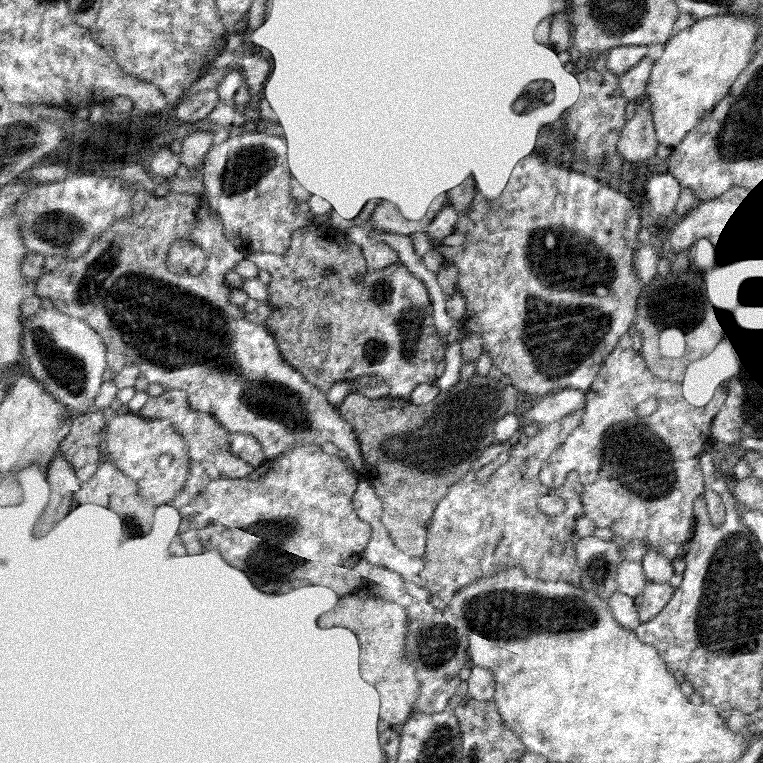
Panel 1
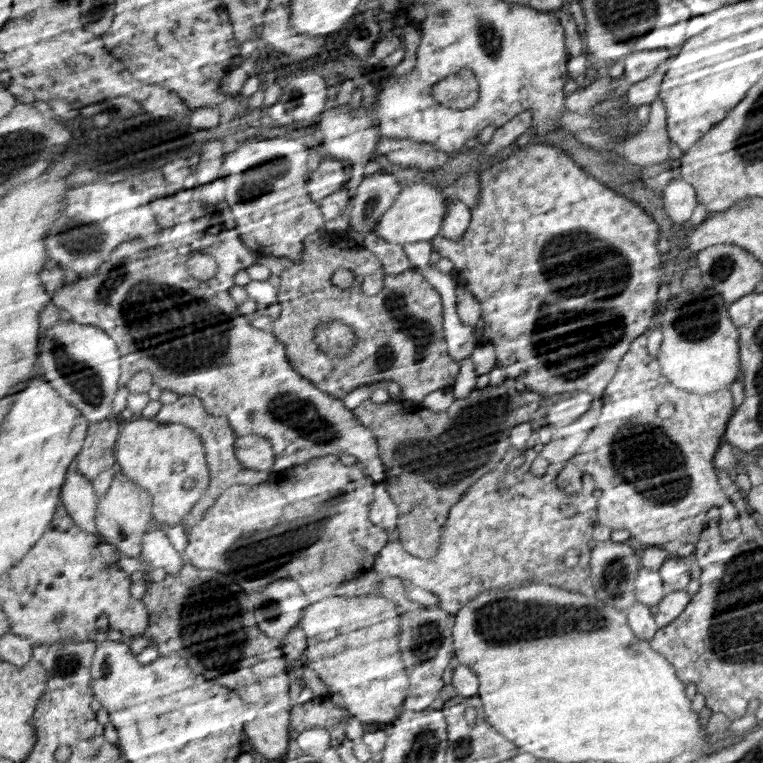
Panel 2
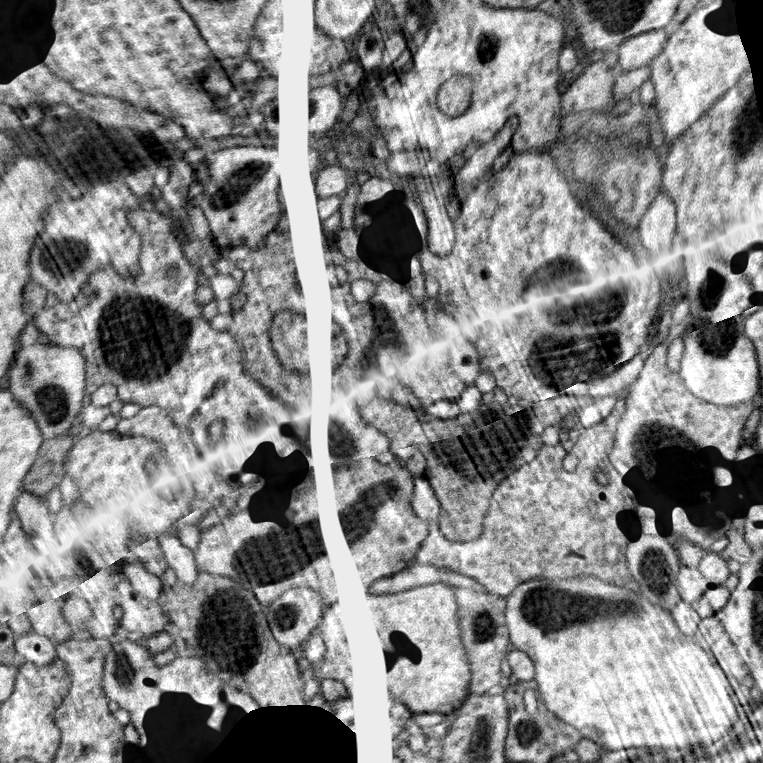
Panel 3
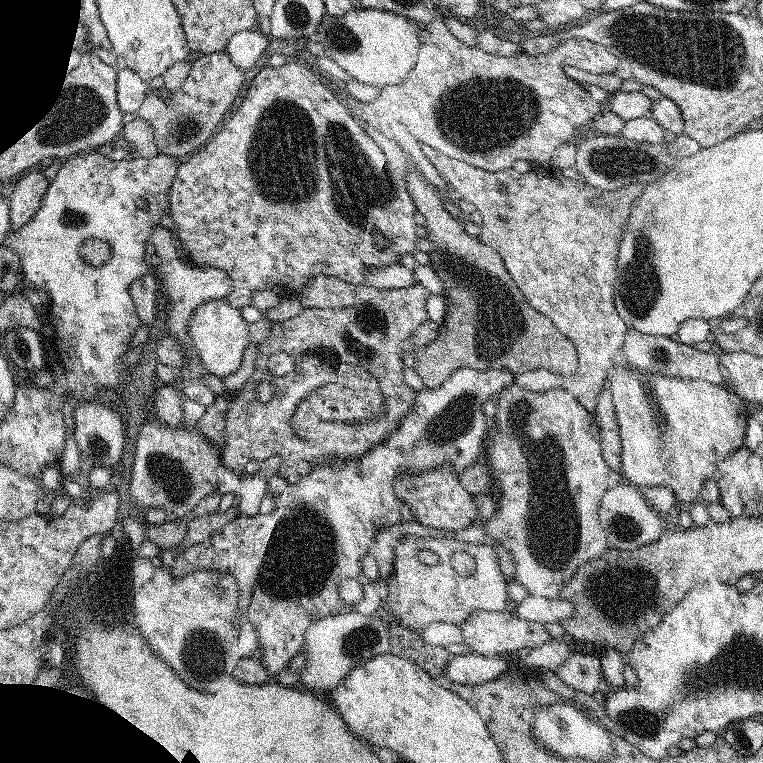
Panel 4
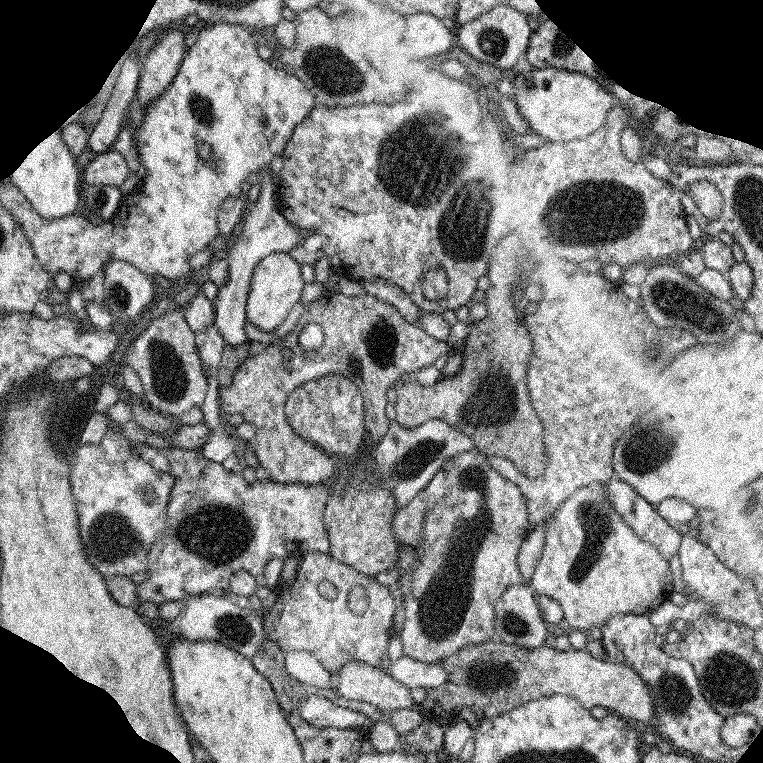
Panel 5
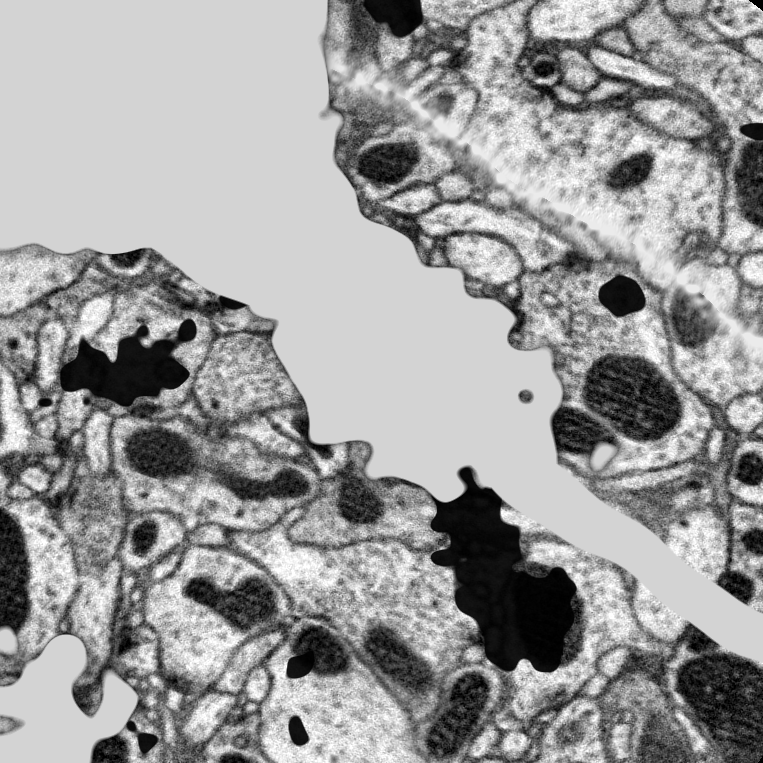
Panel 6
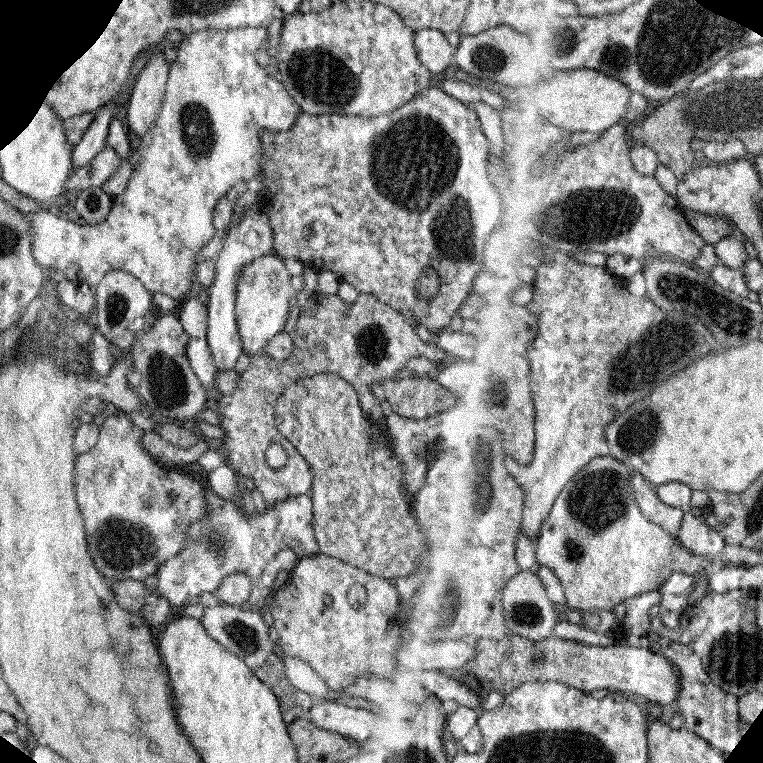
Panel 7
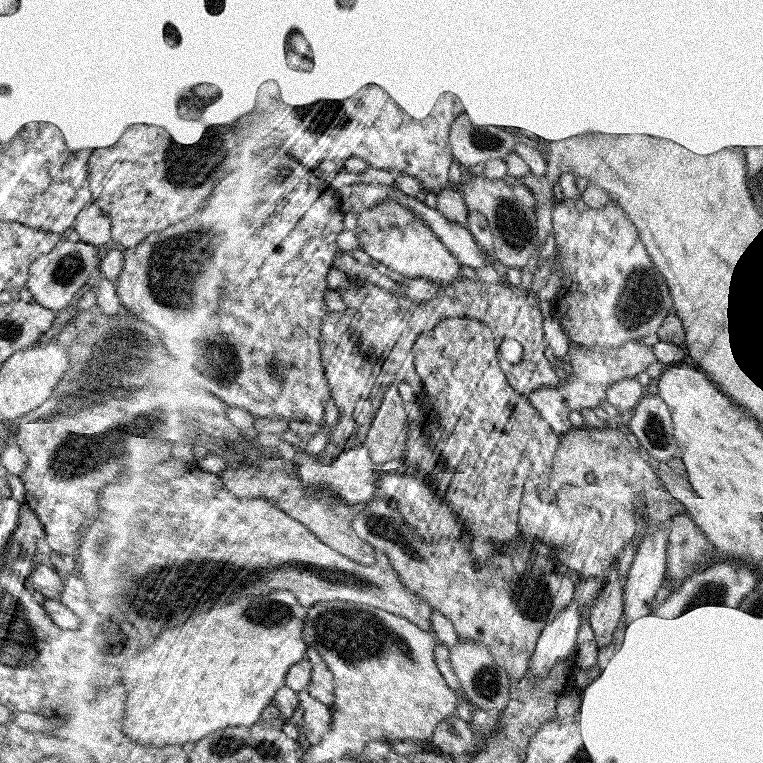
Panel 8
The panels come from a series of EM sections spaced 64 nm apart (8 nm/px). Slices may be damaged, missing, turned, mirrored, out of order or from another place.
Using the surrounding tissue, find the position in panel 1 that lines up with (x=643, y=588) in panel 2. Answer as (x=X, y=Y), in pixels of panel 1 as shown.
(x=628, y=583)

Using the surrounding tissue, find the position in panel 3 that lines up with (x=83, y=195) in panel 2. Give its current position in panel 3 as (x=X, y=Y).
(x=50, y=210)

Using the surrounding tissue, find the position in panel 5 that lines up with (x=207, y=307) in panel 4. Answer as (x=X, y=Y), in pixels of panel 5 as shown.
(x=276, y=253)

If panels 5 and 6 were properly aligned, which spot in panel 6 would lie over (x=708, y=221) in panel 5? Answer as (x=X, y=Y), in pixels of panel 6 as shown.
(x=550, y=733)

